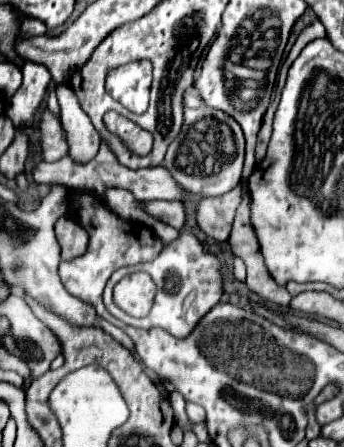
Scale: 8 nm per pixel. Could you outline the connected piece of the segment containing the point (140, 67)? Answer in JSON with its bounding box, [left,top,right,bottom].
[106,61,152,114]

